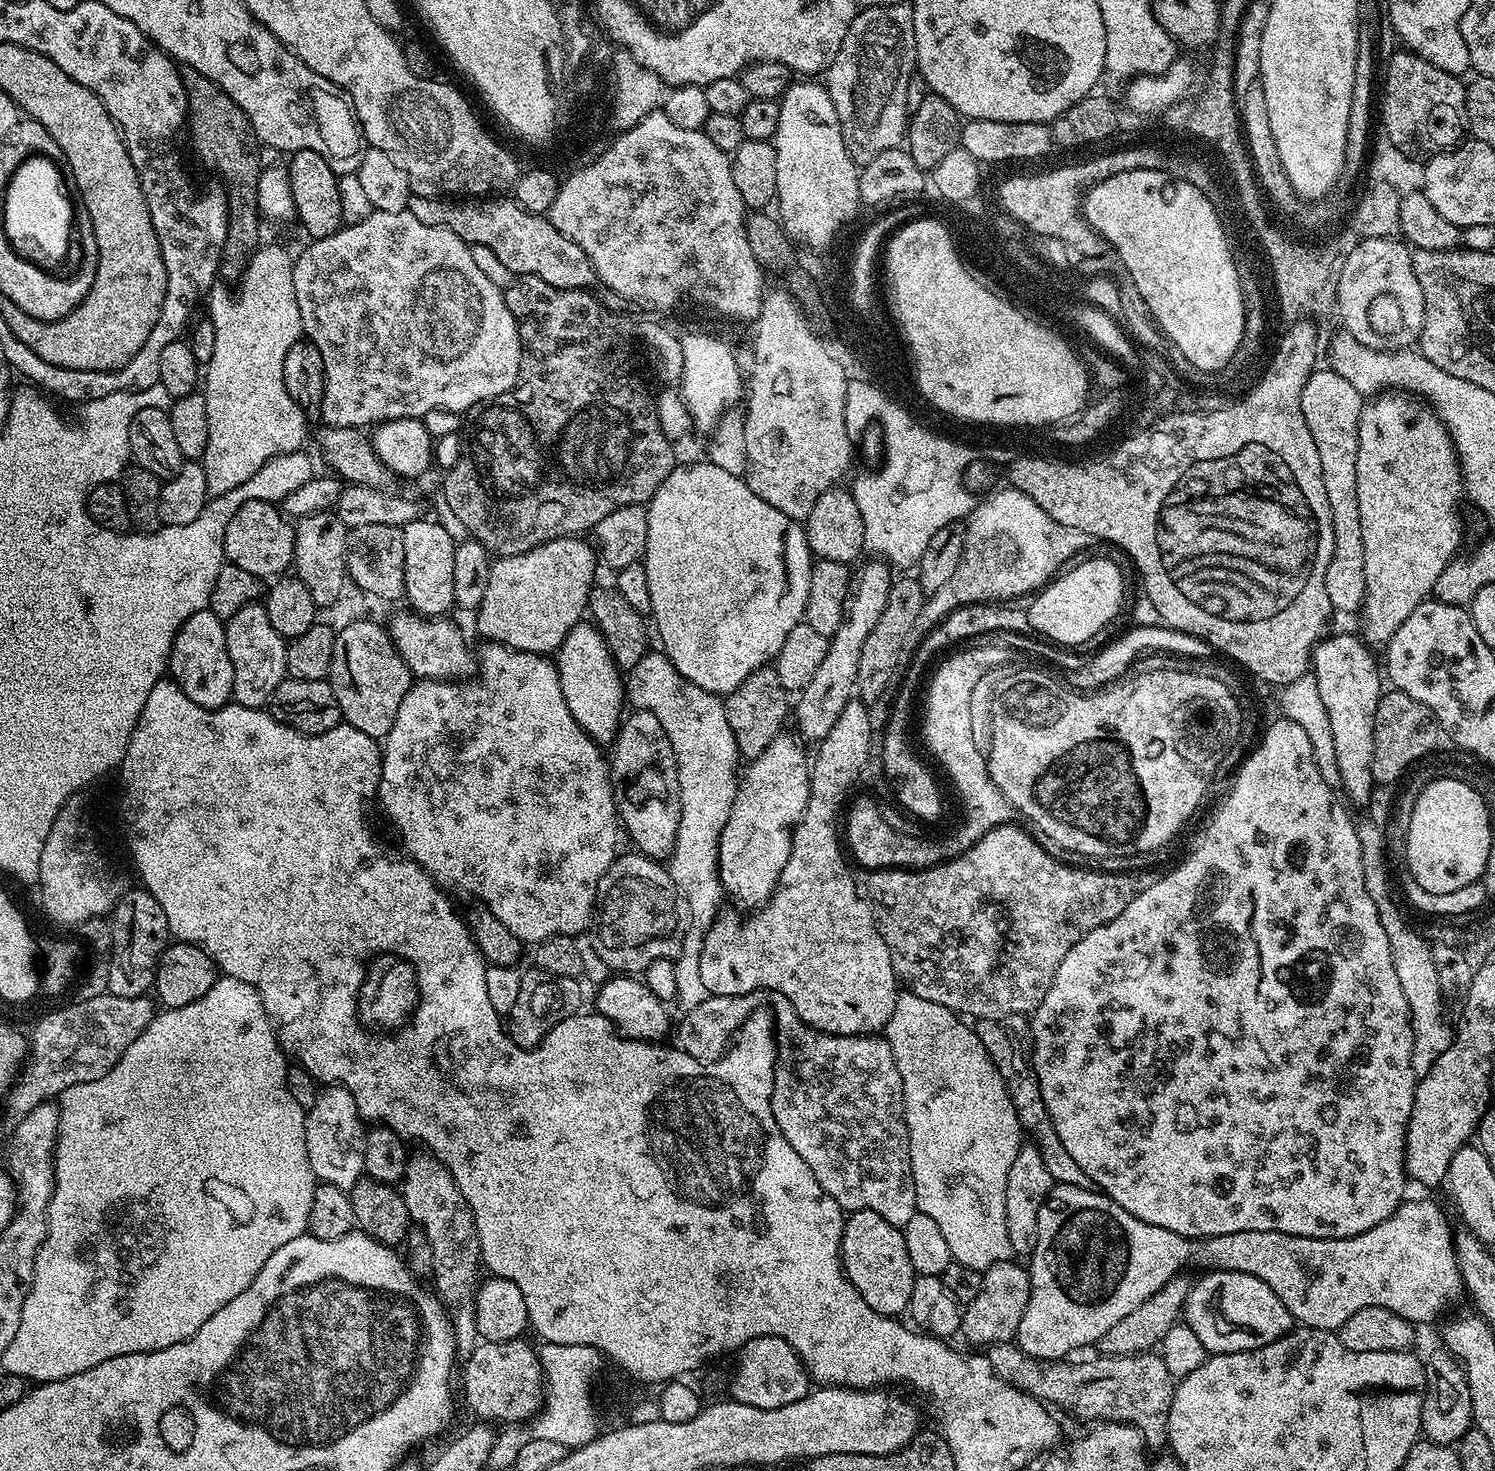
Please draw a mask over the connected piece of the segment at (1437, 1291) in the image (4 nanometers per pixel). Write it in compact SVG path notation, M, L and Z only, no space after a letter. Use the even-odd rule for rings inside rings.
M1056 1184L1053 1190L1042 1202L1038 1210L1038 1236L1037 1245L1034 1246L1030 1261L1026 1264L1029 1276L1029 1302L1022 1314L1022 1320L1018 1324L1017 1332L1014 1337L1014 1343L1017 1348L1021 1348L1028 1356L1033 1356L1035 1360L1062 1360L1065 1359L1075 1348L1084 1348L1087 1344L1095 1345L1110 1330L1110 1326L1118 1326L1126 1314L1134 1314L1146 1298L1158 1294L1162 1286L1166 1286L1175 1276L1181 1275L1184 1268L1204 1268L1200 1270L1215 1270L1218 1272L1241 1272L1242 1274L1254 1274L1254 1278L1262 1278L1278 1298L1282 1298L1282 1306L1290 1310L1293 1321L1297 1325L1305 1328L1317 1328L1323 1332L1336 1332L1350 1318L1350 1314L1358 1314L1366 1306L1382 1306L1389 1308L1394 1314L1398 1314L1403 1320L1411 1322L1413 1325L1428 1324L1451 1300L1459 1298L1460 1294L1465 1291L1465 1286L1461 1280L1459 1272L1458 1258L1456 1257L1456 1242L1454 1239L1454 1229L1448 1225L1448 1220L1444 1217L1444 1212L1436 1204L1431 1204L1428 1200L1412 1200L1401 1203L1396 1209L1396 1213L1390 1218L1386 1218L1378 1226L1366 1230L1357 1236L1347 1236L1345 1240L1319 1240L1309 1236L1295 1236L1286 1234L1278 1230L1246 1230L1245 1232L1235 1232L1234 1234L1222 1234L1221 1236L1205 1236L1203 1238L1189 1238L1182 1234L1174 1234L1162 1226L1154 1226L1150 1222L1142 1222L1134 1218L1118 1202L1114 1202L1108 1196L1099 1190L1092 1188L1079 1188L1078 1186L1066 1186L1065 1184Z

